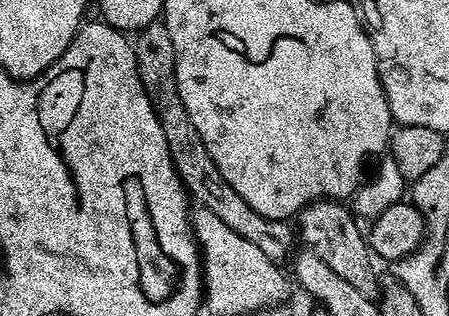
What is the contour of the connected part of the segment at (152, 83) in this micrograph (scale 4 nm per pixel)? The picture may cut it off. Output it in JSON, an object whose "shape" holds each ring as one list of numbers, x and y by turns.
{"shape":[[154,23,140,30,135,37,135,48,141,82,167,135,167,147,171,151,171,159,190,198,200,208,211,211,211,215,219,215,219,219,223,219,223,223,227,223,227,227,231,227,235,235,247,239,247,243,255,243,255,247,259,247,259,251,263,251,267,259,278,263,284,263,285,260,288,262,294,252,293,241,295,245,295,233,290,222,272,221,259,215,251,207,247,207,247,203,243,203,243,199,239,199,239,195,235,195,233,188,221,178,199,131,195,131,179,95,177,56,165,24]]}

